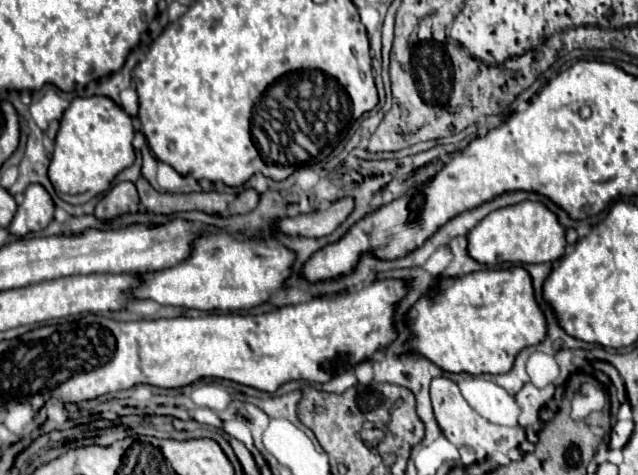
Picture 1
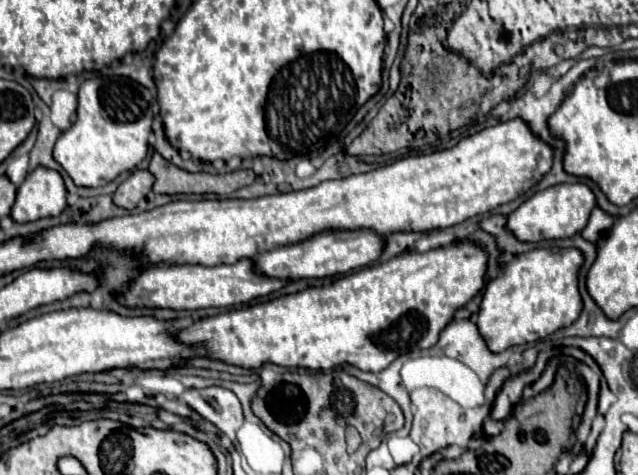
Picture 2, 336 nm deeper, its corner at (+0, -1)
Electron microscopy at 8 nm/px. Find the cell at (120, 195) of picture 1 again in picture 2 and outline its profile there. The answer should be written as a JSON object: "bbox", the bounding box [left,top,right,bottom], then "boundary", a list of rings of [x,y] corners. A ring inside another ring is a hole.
{"bbox":[114,170,154,210],"boundary":[[[134,170],[132,176],[118,186],[114,194],[114,204],[126,210],[136,208],[136,204],[152,190],[152,184],[154,176],[148,170]]]}

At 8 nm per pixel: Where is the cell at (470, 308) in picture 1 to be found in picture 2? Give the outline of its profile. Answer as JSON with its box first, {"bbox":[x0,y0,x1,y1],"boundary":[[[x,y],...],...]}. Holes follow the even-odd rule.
{"bbox":[476,248,584,352],"boundary":[[[536,248],[526,254],[520,254],[514,262],[510,262],[508,268],[504,268],[502,274],[486,286],[484,300],[476,316],[480,334],[486,338],[490,350],[502,352],[508,346],[536,342],[556,332],[558,328],[570,326],[584,308],[582,296],[578,290],[578,274],[582,264],[584,264],[584,254],[578,248]]]}

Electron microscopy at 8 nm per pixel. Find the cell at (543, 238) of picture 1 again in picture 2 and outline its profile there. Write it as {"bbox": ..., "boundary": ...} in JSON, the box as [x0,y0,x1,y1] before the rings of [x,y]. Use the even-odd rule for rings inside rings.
{"bbox":[508,184,596,242],"boundary":[[[556,184],[552,188],[536,192],[530,200],[526,200],[518,210],[508,216],[508,228],[522,242],[540,242],[540,240],[560,240],[570,238],[584,230],[588,224],[590,210],[596,204],[596,196],[590,186],[576,184]]]}

